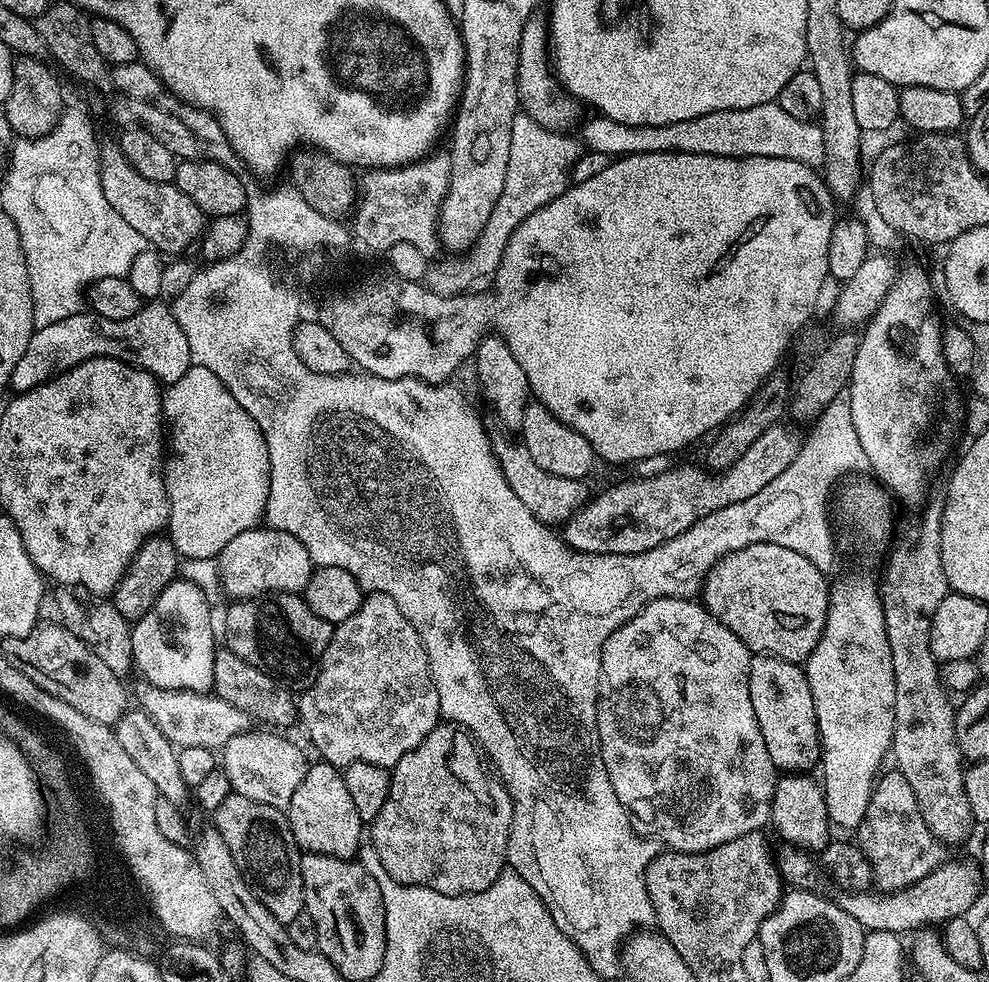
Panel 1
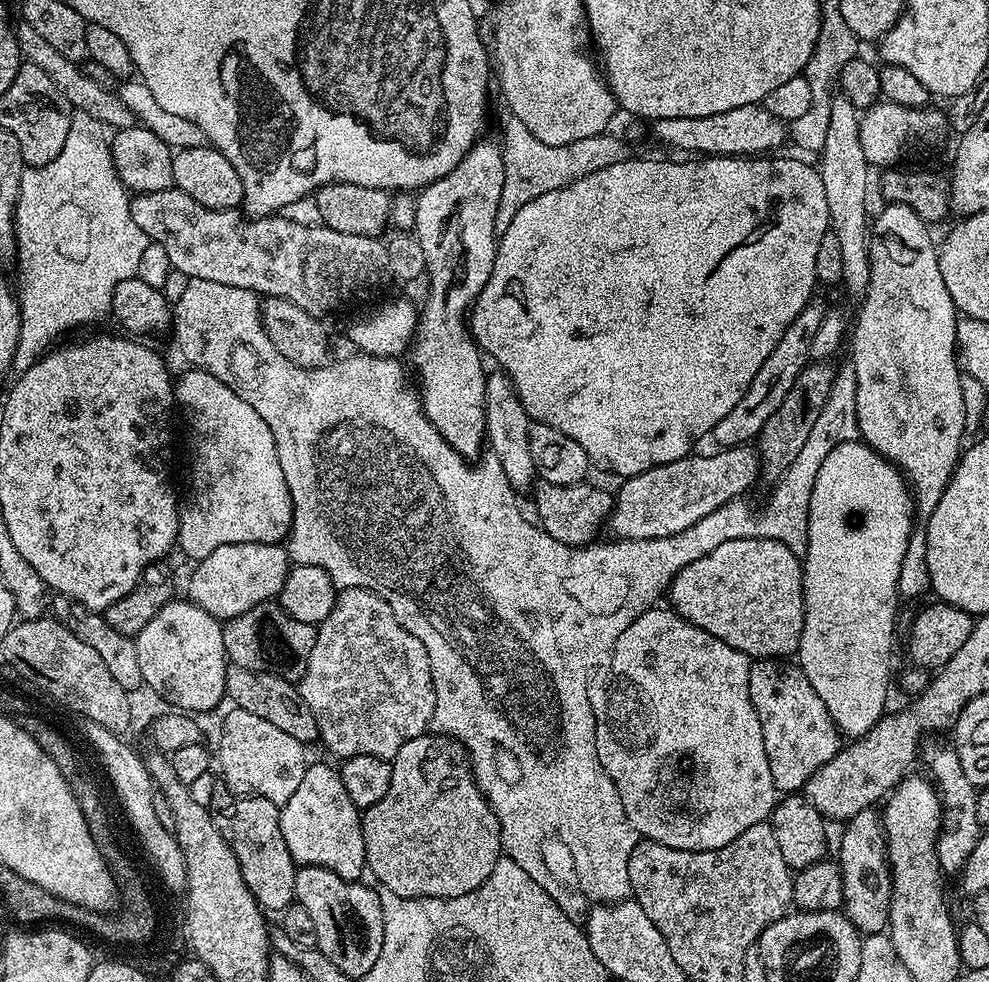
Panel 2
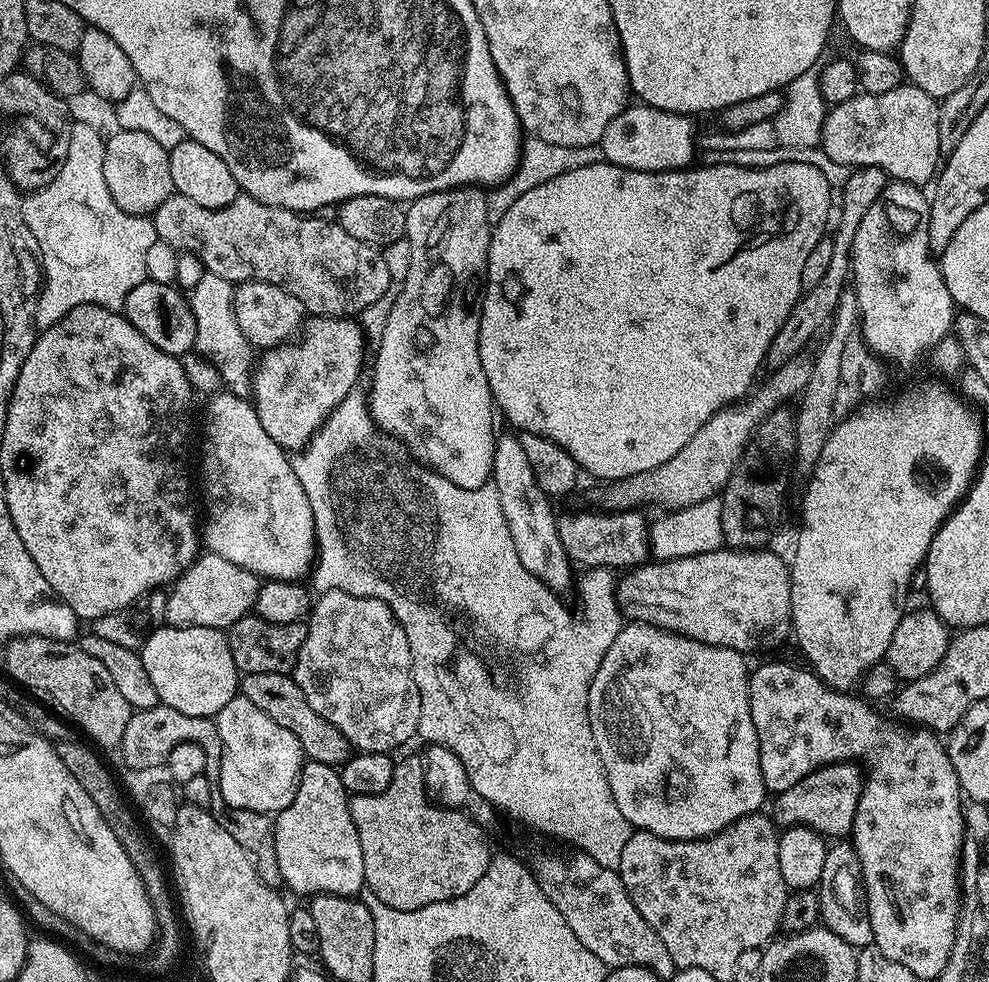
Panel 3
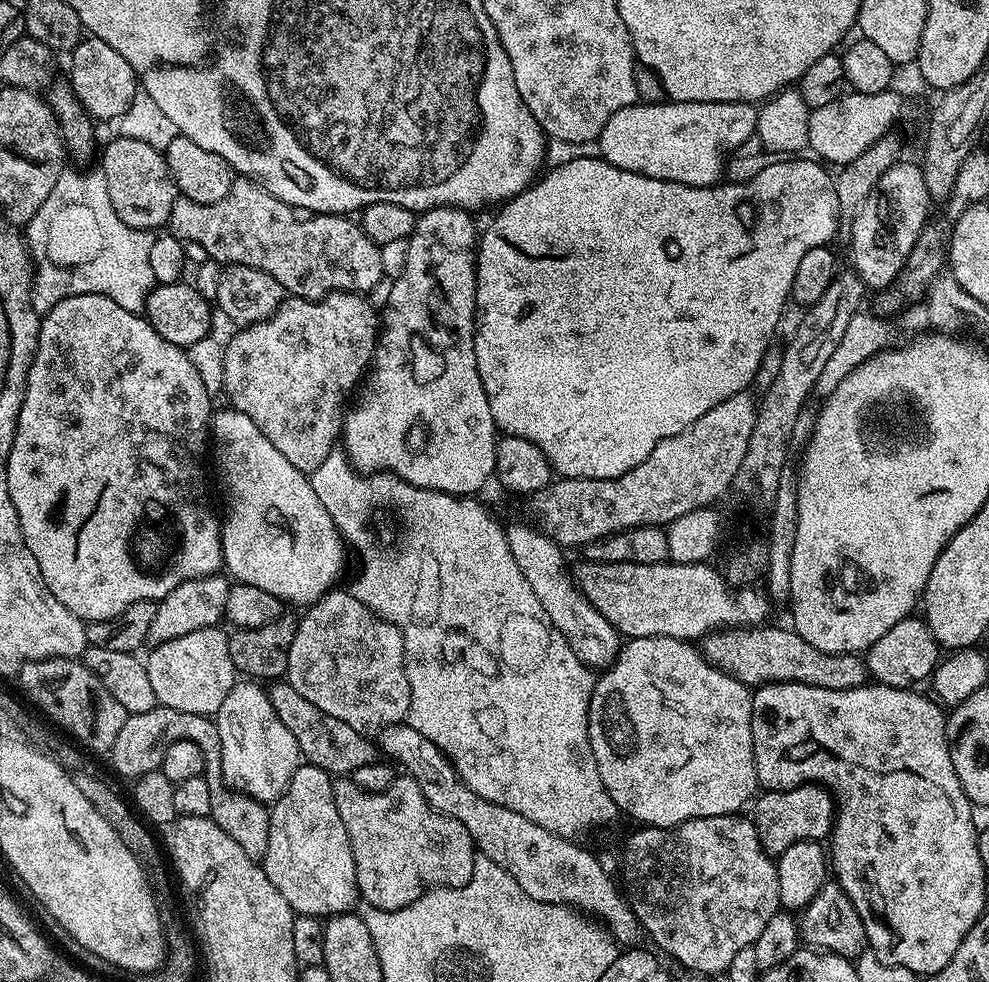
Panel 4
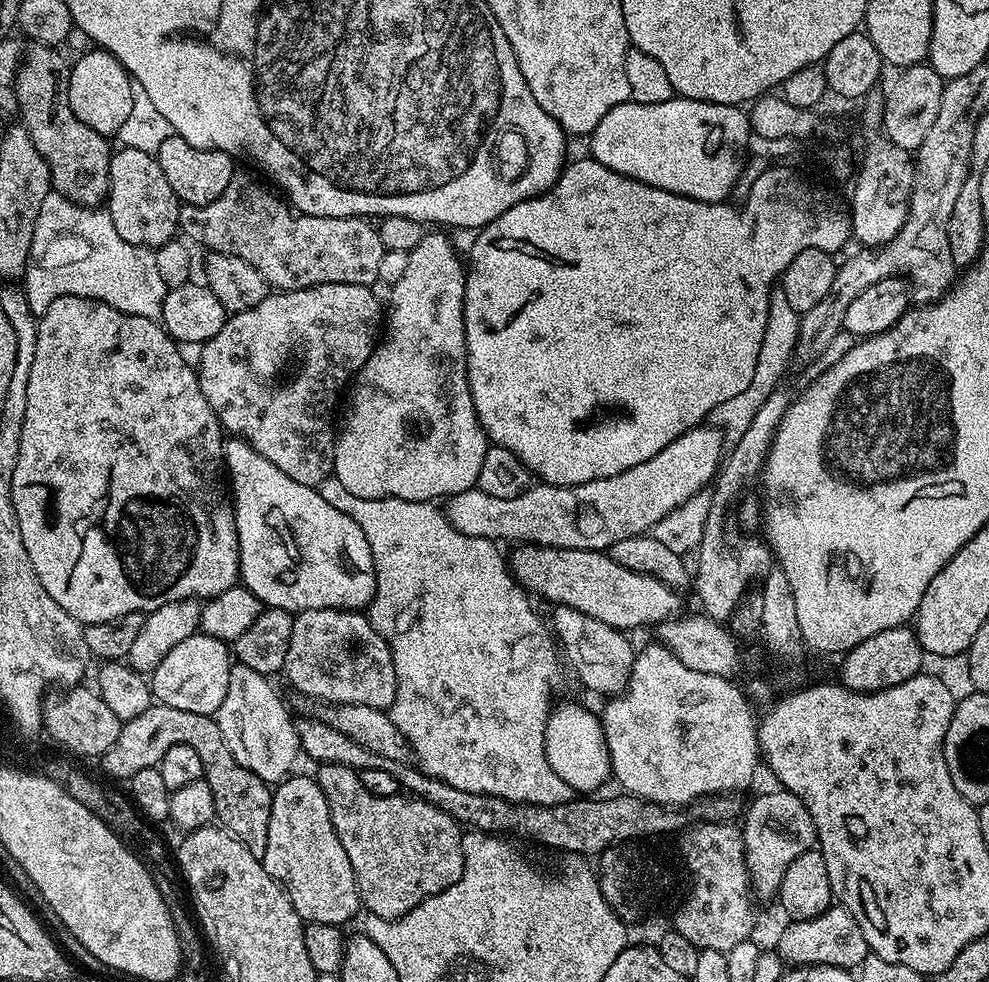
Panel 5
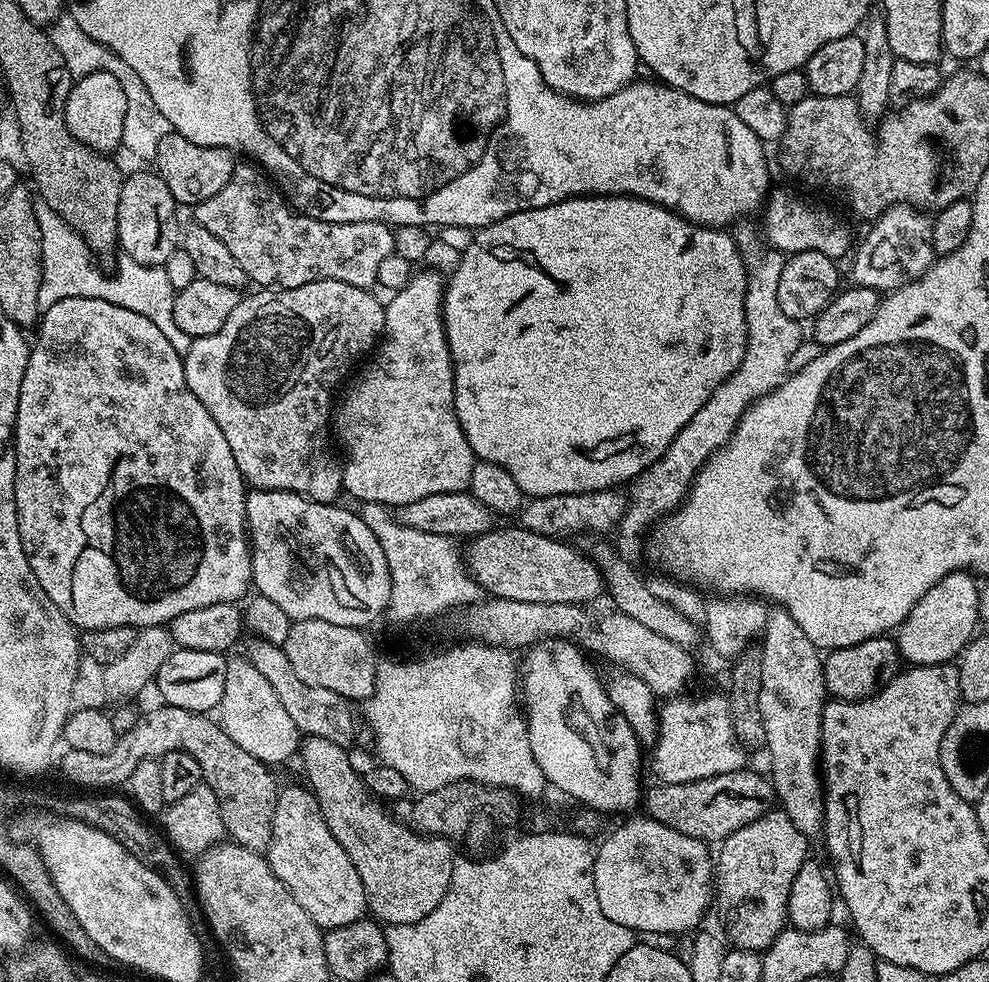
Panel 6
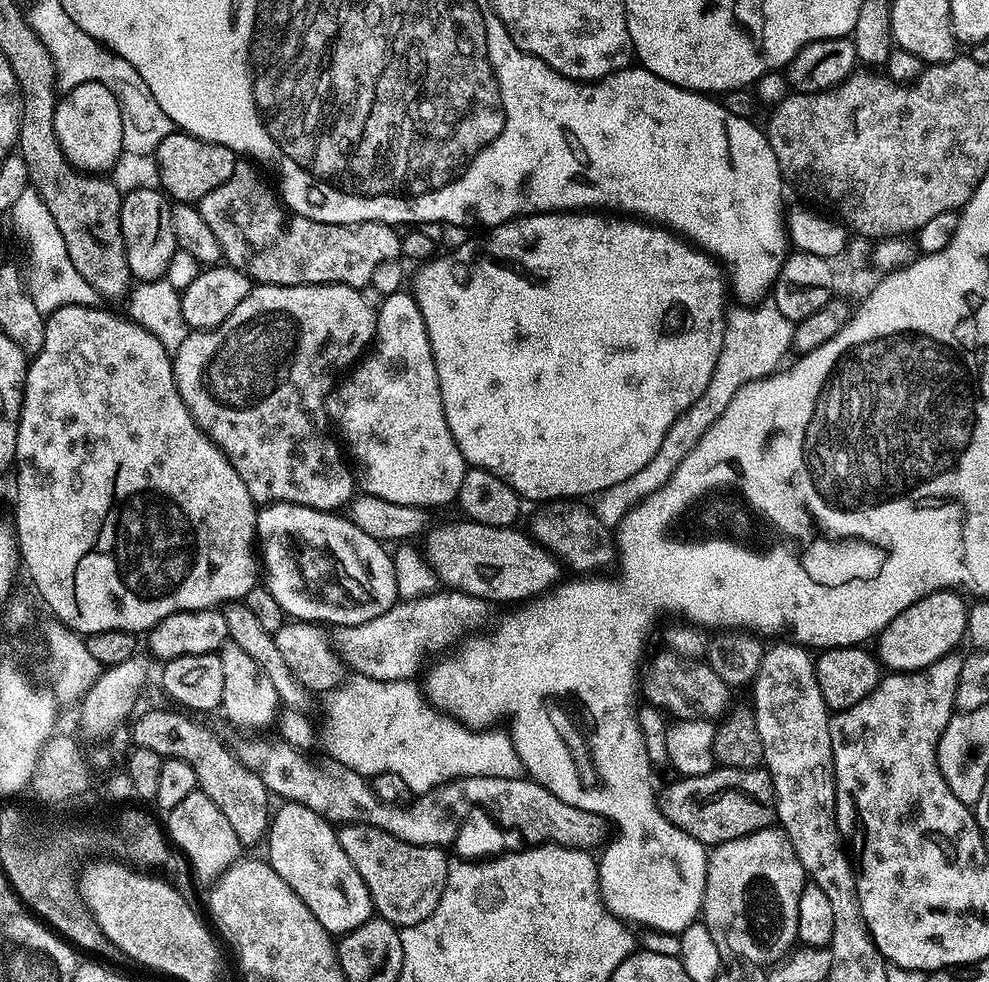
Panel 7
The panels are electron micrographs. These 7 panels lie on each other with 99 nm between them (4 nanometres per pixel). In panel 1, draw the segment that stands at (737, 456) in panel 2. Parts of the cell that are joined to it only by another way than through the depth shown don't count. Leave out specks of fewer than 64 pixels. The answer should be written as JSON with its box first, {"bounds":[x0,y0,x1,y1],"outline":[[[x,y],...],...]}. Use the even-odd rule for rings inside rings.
{"bounds":[563,422,801,554],"outline":[[[777,422],[765,430],[762,438],[755,440],[746,454],[724,471],[672,466],[656,476],[631,478],[606,489],[601,496],[593,495],[563,524],[564,543],[575,552],[586,554],[642,554],[682,534],[694,526],[694,522],[706,518],[706,514],[714,514],[714,510],[722,510],[722,506],[734,506],[734,502],[746,502],[746,498],[770,486],[770,482],[794,462],[800,450],[801,434],[782,425]]]}

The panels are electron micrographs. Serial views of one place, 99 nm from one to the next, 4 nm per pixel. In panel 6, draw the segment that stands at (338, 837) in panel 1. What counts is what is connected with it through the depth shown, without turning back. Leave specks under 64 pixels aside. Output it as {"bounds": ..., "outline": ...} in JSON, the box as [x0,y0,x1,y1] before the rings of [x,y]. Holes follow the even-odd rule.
{"bounds":[266,787,368,930],"outline":[[[281,787],[276,794],[274,806],[274,822],[272,823],[272,837],[266,853],[268,865],[274,874],[286,886],[286,890],[310,914],[310,918],[322,930],[346,926],[350,922],[361,919],[365,915],[368,899],[362,886],[362,878],[358,878],[358,870],[354,870],[354,862],[338,846],[334,834],[330,834],[330,826],[326,826],[326,818],[322,818],[322,810],[316,801],[315,791],[307,787]]]}

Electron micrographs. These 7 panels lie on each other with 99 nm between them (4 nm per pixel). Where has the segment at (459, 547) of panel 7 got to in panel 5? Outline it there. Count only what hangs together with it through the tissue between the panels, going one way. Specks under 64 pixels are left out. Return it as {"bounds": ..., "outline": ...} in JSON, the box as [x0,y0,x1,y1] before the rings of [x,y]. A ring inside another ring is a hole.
{"bounds":[510,544,681,630],"outline":[[[521,544],[513,549],[512,560],[510,556],[512,577],[533,597],[549,600],[549,605],[570,606],[590,618],[598,618],[598,622],[606,622],[606,626],[621,630],[640,628],[643,624],[657,626],[681,615],[679,591],[656,577],[618,566],[607,551],[543,548],[537,544]]]}

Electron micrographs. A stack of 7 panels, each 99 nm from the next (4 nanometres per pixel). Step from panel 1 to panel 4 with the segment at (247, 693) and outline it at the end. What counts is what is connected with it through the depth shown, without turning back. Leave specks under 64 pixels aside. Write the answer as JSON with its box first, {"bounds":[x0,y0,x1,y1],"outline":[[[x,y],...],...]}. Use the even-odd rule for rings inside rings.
{"bounds":[266,682,381,778],"outline":[[[272,682],[267,685],[266,691],[270,706],[274,706],[286,730],[294,734],[301,757],[307,763],[326,770],[333,777],[344,778],[358,770],[358,766],[370,766],[381,759],[379,747],[373,741],[371,744],[368,741],[371,739],[365,733],[346,726],[346,722],[340,721],[339,718],[330,718],[330,714],[322,714],[322,710],[318,710],[314,702],[306,702],[306,698],[302,698],[302,694],[294,690],[294,686],[286,682]]]}

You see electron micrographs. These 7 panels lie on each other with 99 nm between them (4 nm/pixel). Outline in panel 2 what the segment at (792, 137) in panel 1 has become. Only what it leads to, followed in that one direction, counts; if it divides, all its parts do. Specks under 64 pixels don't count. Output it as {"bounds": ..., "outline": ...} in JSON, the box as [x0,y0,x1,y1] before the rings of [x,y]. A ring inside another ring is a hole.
{"bounds":[651,104,789,156],"outline":[[[760,104],[738,106],[738,110],[726,110],[722,114],[710,114],[706,118],[666,118],[651,125],[652,132],[664,144],[681,148],[684,154],[706,156],[747,156],[772,154],[789,139],[785,121],[779,120]]]}

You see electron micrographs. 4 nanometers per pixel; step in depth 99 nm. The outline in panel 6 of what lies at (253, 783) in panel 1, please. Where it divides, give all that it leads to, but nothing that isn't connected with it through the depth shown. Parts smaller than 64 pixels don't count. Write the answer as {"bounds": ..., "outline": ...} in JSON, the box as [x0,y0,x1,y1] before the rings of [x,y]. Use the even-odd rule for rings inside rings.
{"bounds":[218,658,302,766],"outline":[[[247,658],[228,660],[226,666],[226,690],[222,690],[222,702],[218,709],[219,724],[246,750],[246,754],[254,754],[264,764],[277,766],[297,755],[302,743],[302,733],[294,726],[290,714],[282,710],[282,702],[278,702],[278,694],[274,694],[270,682],[262,678],[259,670],[254,670]]]}

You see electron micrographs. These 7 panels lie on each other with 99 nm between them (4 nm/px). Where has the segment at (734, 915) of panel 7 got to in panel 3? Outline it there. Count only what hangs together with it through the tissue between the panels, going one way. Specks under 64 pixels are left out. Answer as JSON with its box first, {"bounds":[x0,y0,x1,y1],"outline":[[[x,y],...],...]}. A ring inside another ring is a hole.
{"bounds":[775,763,865,838],"outline":[[[859,763],[825,764],[824,767],[806,774],[806,778],[794,782],[790,790],[775,797],[775,823],[780,826],[813,828],[825,838],[847,837],[852,831],[854,814],[858,810],[865,779],[865,773]]]}

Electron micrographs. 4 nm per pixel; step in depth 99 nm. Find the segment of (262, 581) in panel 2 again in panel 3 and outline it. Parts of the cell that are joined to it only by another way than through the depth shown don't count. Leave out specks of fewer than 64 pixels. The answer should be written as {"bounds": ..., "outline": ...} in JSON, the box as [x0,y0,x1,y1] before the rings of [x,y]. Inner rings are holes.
{"bounds":[164,552,261,630],"outline":[[[213,552],[201,554],[183,572],[177,575],[171,585],[164,611],[164,620],[173,628],[206,626],[207,628],[227,630],[234,622],[238,622],[253,611],[260,593],[261,583],[261,577],[255,576],[250,570],[246,570],[242,566],[234,566],[234,562],[226,562],[226,558],[222,558],[218,554]]]}

